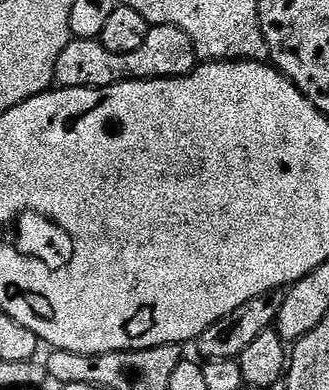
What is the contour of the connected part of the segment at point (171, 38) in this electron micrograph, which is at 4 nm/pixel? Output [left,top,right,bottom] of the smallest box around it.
[54,26,197,88]

